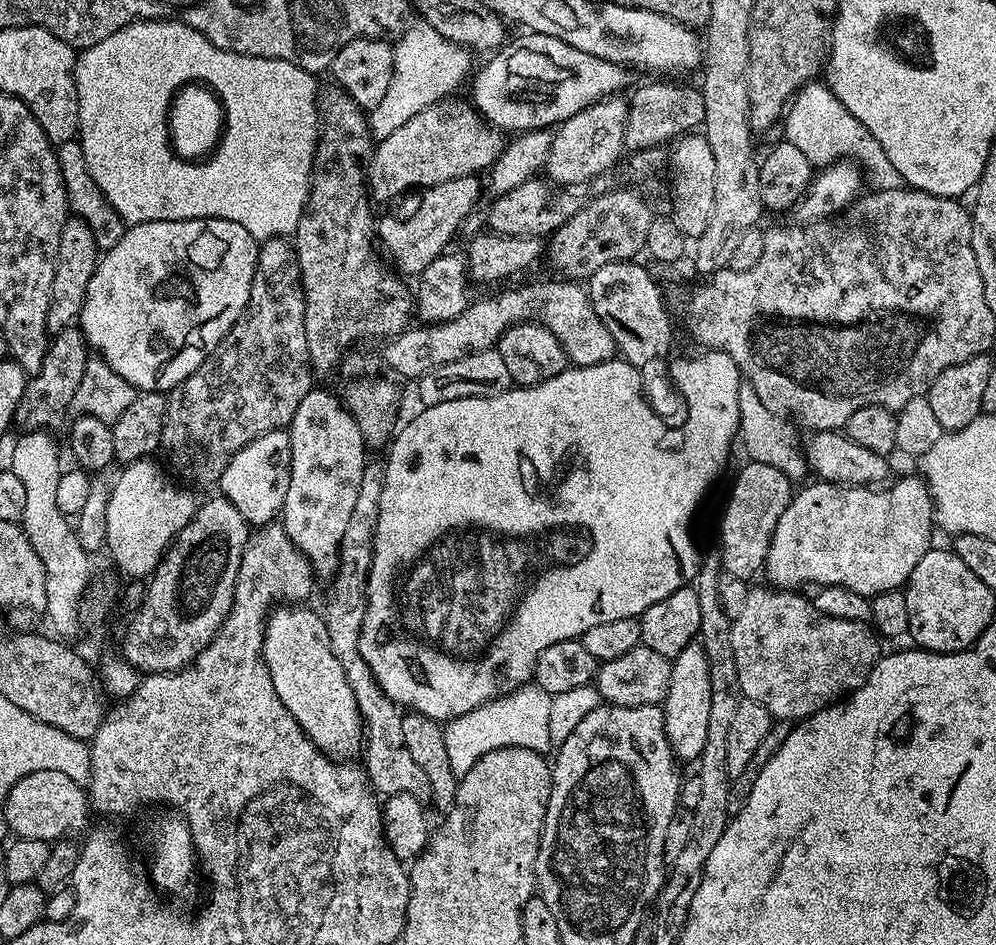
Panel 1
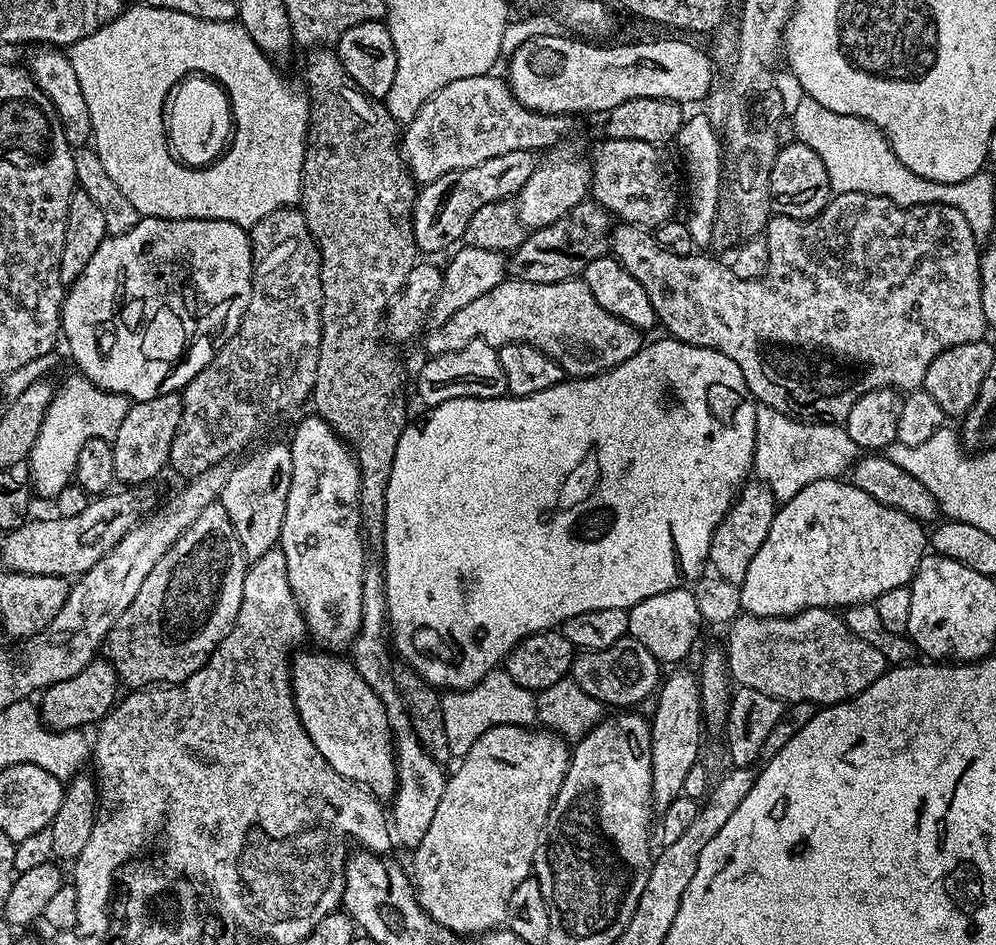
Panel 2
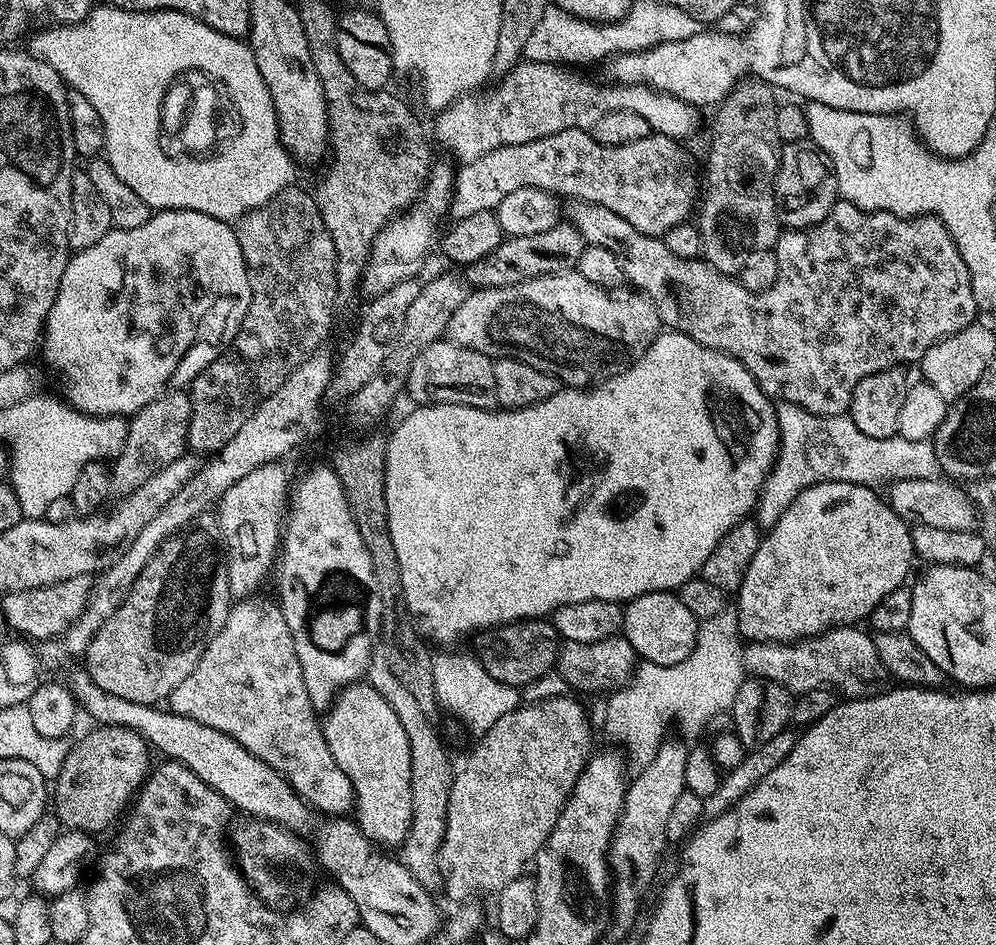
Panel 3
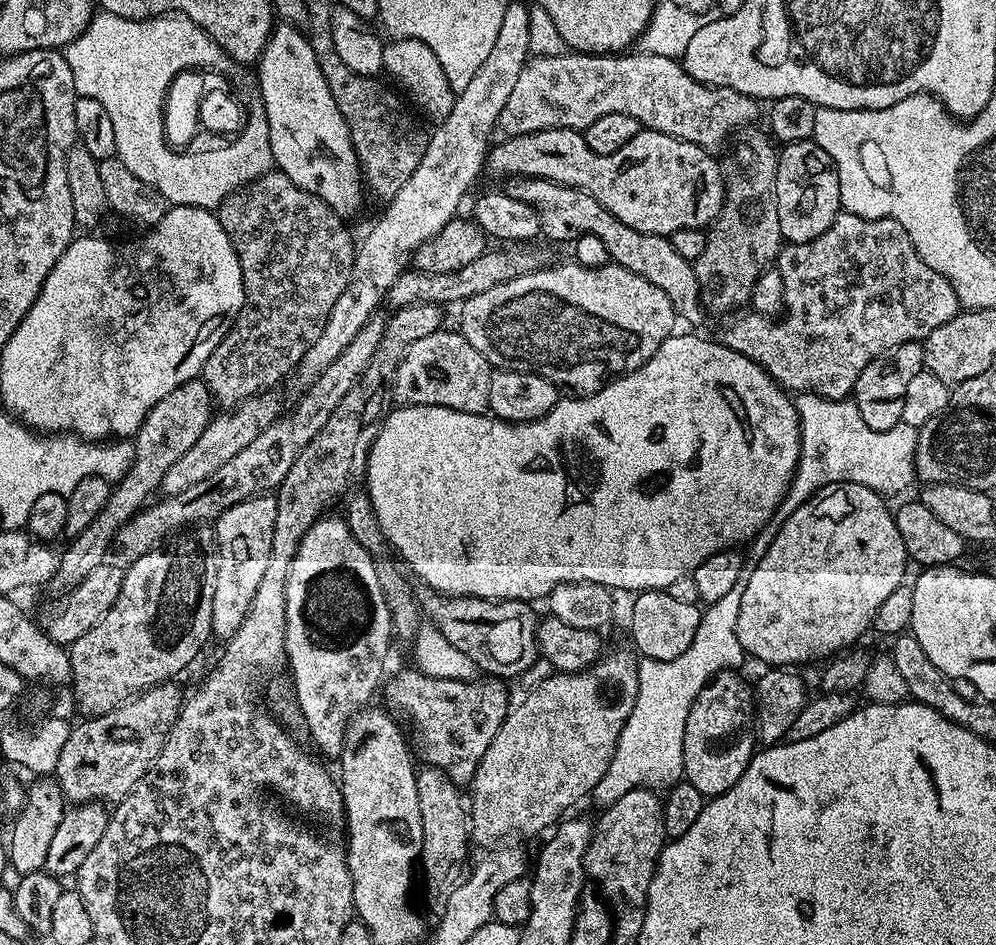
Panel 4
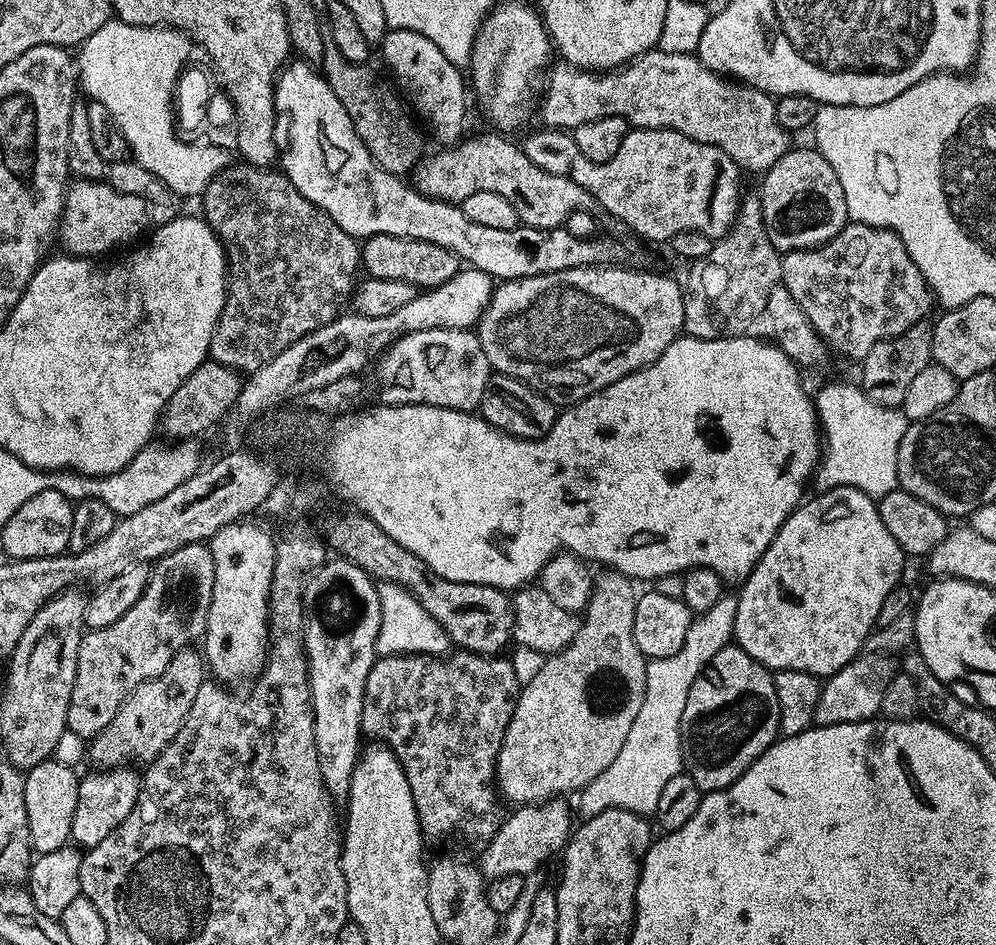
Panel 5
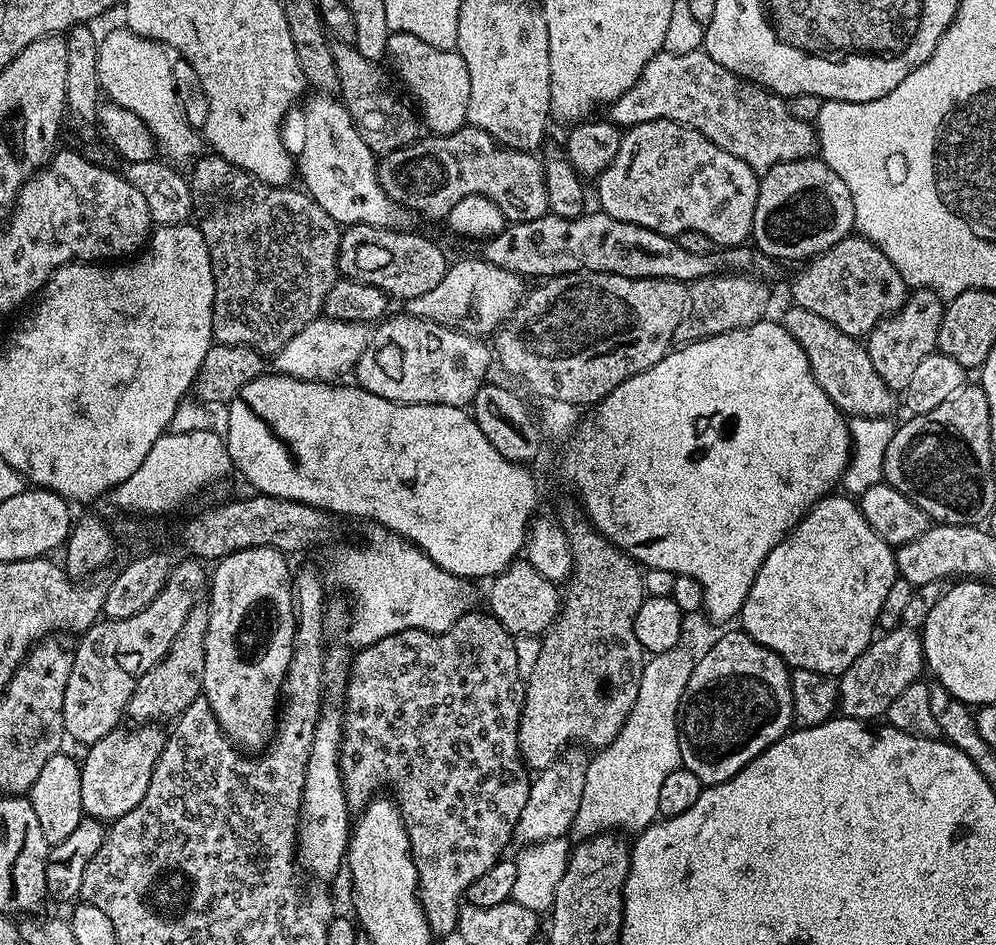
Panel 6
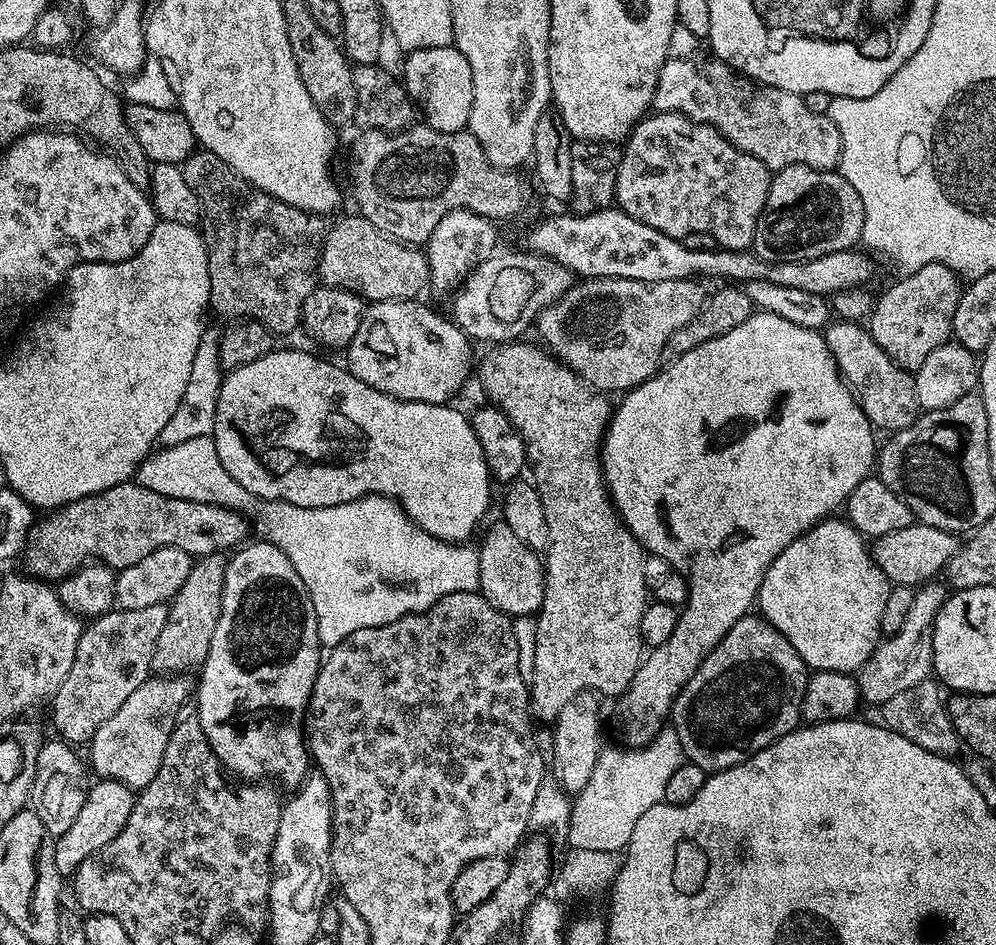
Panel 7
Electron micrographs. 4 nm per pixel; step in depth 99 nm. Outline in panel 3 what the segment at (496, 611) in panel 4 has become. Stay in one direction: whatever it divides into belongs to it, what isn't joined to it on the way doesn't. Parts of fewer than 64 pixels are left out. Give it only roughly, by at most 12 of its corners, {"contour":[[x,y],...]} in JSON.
{"contour":[[547,619],[502,624],[478,651],[514,689],[556,668],[561,638]]}

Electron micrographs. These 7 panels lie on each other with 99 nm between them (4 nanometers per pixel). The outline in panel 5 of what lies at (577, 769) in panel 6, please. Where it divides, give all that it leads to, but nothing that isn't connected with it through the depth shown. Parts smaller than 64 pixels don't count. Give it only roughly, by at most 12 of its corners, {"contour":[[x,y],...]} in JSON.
{"contour":[[565,801],[517,807],[483,845],[486,878],[527,877],[573,831]]}

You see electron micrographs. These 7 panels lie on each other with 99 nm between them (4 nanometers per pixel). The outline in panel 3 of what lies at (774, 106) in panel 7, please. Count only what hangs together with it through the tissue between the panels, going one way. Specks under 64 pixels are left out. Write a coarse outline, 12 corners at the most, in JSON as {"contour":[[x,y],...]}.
{"contour":[[515,64],[439,113],[456,162],[634,110],[687,141],[701,109],[645,84]]}

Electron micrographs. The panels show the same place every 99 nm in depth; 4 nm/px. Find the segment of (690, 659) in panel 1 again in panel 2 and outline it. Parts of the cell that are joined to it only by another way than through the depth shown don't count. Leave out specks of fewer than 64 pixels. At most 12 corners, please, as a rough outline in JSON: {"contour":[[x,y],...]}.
{"contour":[[700,682],[655,693],[652,803],[663,810],[701,759]]}

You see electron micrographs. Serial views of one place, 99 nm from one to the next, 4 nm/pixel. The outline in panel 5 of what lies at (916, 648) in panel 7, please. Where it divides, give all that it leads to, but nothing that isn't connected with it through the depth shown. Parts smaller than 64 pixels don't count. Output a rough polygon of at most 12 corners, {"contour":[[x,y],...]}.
{"contour":[[866,652],[821,685],[813,723],[875,719],[898,672]]}

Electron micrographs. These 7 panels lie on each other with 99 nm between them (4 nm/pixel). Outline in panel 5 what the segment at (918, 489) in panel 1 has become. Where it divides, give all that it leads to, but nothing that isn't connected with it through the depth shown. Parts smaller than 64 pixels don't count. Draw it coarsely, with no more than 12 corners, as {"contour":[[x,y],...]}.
{"contour":[[857,488],[805,499],[739,585],[734,642],[827,678],[906,553]]}

